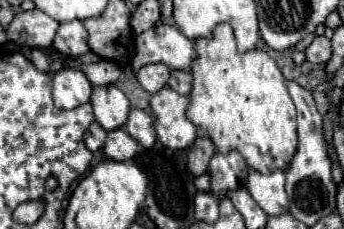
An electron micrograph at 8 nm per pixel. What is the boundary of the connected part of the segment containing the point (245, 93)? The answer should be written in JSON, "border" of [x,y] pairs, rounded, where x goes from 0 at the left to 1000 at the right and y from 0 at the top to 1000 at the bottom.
{"border":[[[637,100],[613,162],[561,170],[567,188],[567,258],[555,275],[555,336],[561,380],[549,406],[549,476],[544,511],[602,572],[613,616],[642,668],[689,651],[724,729],[747,738],[753,755],[788,755],[799,738],[834,738],[852,668],[863,659],[863,581],[858,581],[858,511],[852,493],[852,432],[834,397],[834,345],[823,336],[805,275],[759,214],[730,214],[718,231],[695,231],[683,205],[677,127],[666,100]]]}

